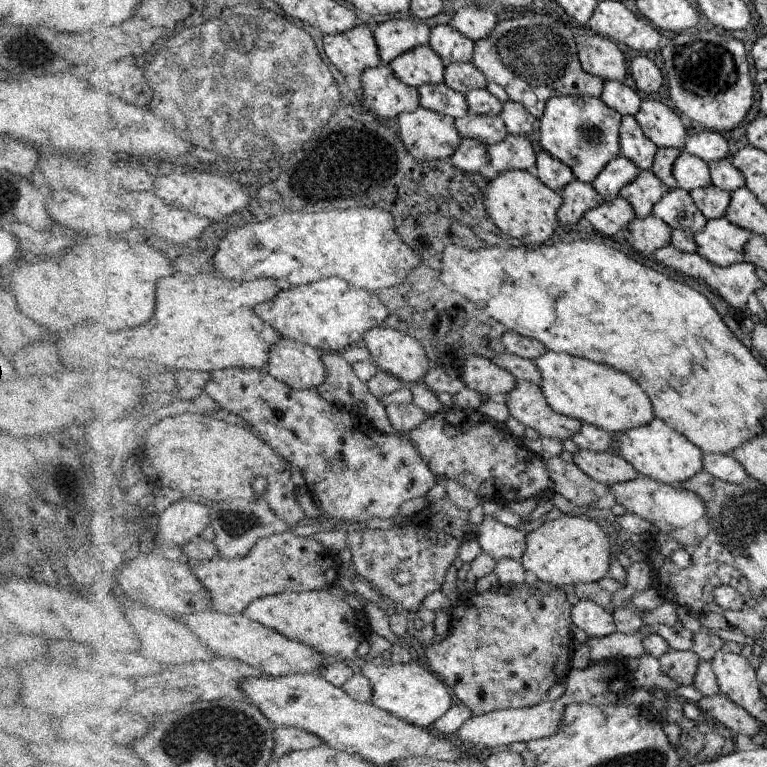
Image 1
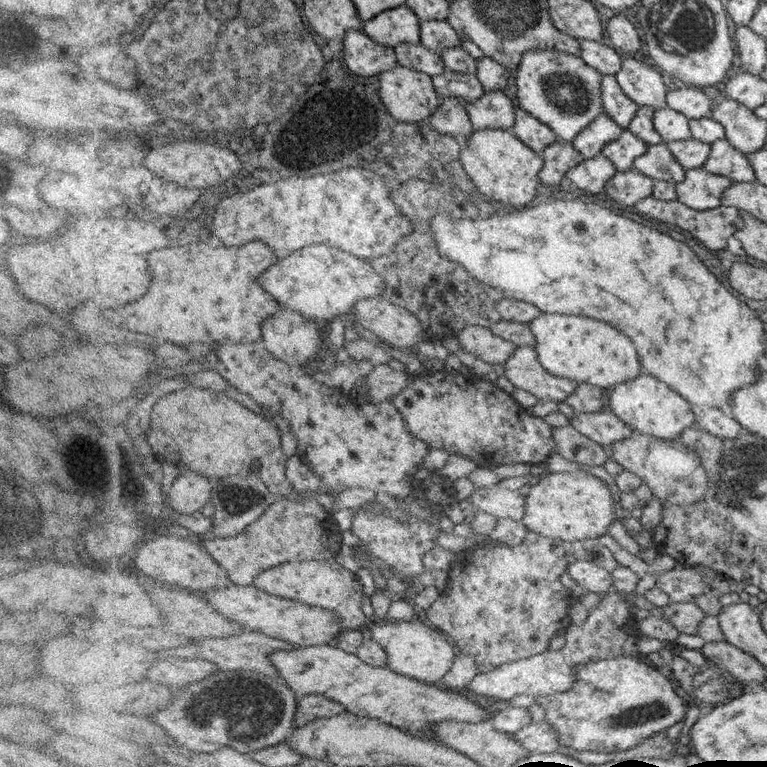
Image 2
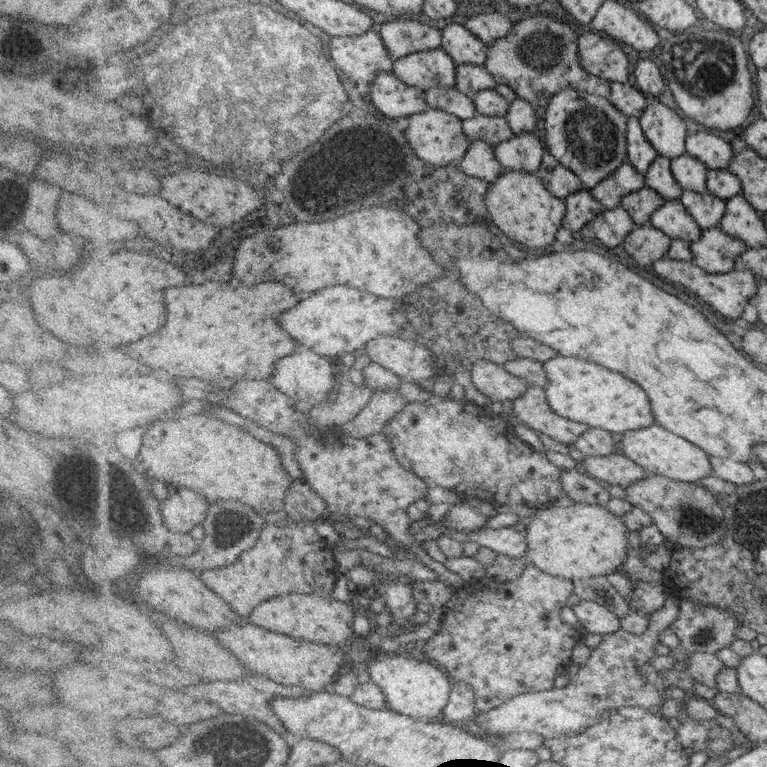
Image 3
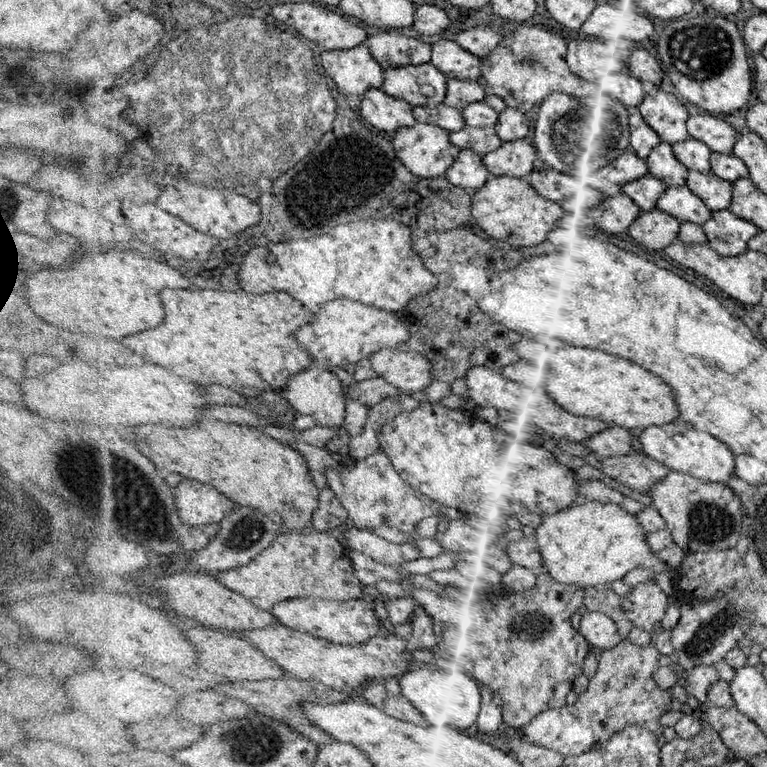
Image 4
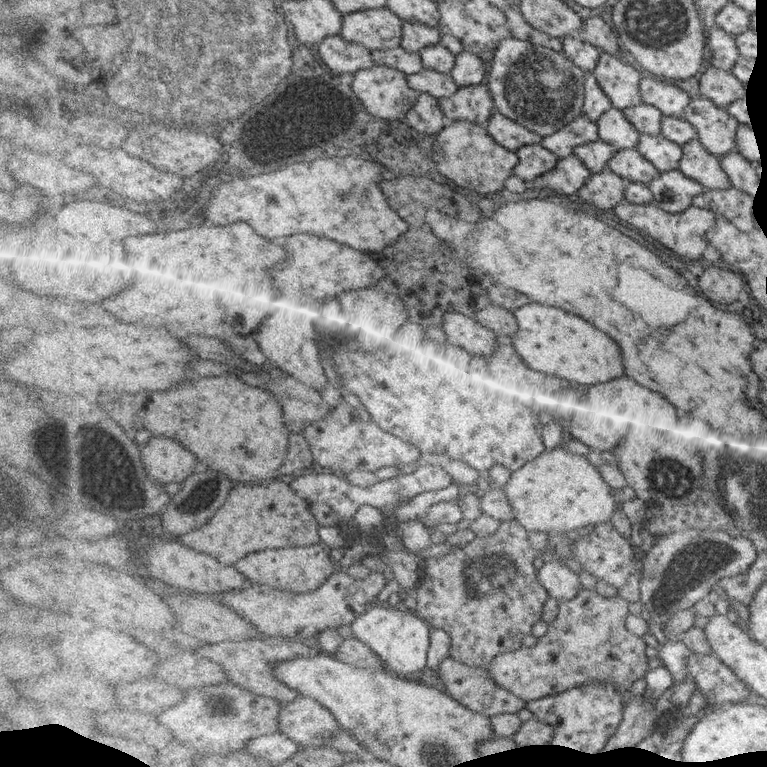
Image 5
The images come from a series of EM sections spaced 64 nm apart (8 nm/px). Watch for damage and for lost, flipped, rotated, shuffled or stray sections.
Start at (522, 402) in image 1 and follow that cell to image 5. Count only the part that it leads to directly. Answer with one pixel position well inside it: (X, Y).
(505, 365)

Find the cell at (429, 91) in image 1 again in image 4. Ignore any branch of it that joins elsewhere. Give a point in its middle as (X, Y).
(449, 119)

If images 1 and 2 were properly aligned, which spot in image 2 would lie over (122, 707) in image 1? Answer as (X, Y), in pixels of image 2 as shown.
(128, 676)

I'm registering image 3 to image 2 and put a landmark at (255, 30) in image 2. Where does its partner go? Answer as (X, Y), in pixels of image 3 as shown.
(273, 61)

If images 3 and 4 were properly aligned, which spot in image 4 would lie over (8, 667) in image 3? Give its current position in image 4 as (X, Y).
(4, 670)

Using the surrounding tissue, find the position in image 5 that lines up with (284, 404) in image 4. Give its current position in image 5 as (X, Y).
(249, 347)

